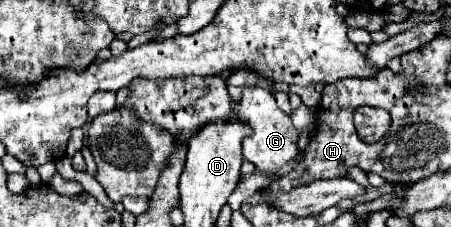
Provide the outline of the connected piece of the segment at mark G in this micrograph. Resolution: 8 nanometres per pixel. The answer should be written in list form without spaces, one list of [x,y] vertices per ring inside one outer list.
[[[245,87],[243,97],[237,105],[237,115],[239,115],[239,121],[251,127],[253,131],[253,135],[243,141],[243,157],[251,161],[259,171],[277,171],[281,165],[285,165],[299,153],[297,151],[299,133],[291,127],[289,115],[285,115],[277,107],[277,101],[271,91],[261,87]]]

